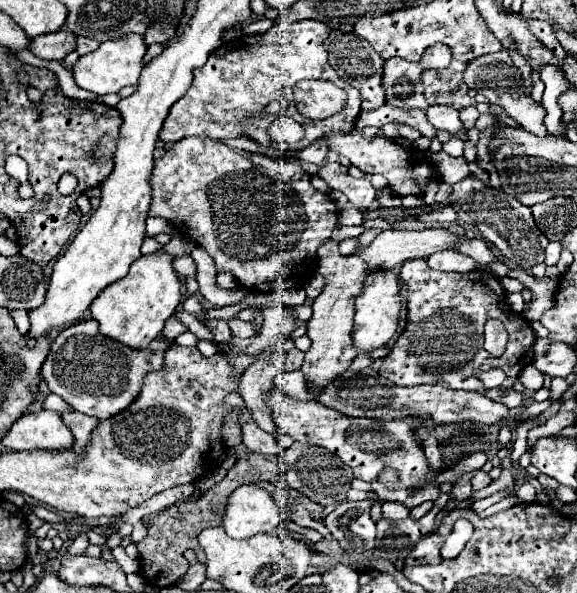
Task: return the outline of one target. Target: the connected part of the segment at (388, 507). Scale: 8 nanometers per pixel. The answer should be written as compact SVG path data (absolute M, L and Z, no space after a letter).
M398 501L382 503L382 517L386 517L386 519L404 519L408 515L410 515L410 509Z

